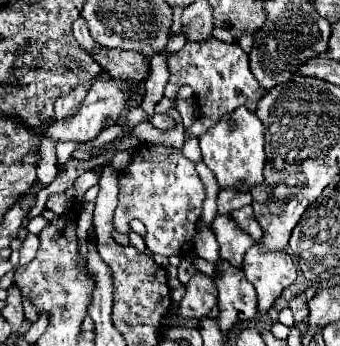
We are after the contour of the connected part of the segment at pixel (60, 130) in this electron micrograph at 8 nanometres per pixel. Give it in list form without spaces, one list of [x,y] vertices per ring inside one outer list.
[[[112,78],[96,80],[92,84],[88,96],[84,98],[82,106],[80,106],[80,112],[72,120],[66,120],[66,122],[50,122],[50,128],[46,130],[46,134],[54,142],[68,142],[68,140],[88,142],[88,140],[94,140],[102,132],[102,128],[104,128],[104,118],[106,116],[112,116],[116,120],[120,116],[120,112],[126,108],[128,100],[134,98],[134,96],[140,96],[142,92],[144,92],[144,88],[134,86],[134,84],[128,84],[124,80],[112,80]]]

